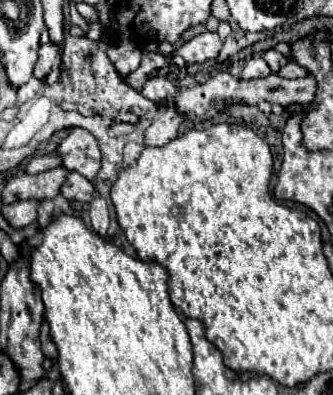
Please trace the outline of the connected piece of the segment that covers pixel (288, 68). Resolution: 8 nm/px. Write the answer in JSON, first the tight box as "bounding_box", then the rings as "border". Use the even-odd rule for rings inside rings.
{"bounding_box":[278,62,308,78],"border":[[[288,62],[286,66],[282,66],[278,70],[278,76],[282,76],[282,78],[304,78],[304,76],[308,76],[308,72],[302,66],[298,66],[296,62]]]}

